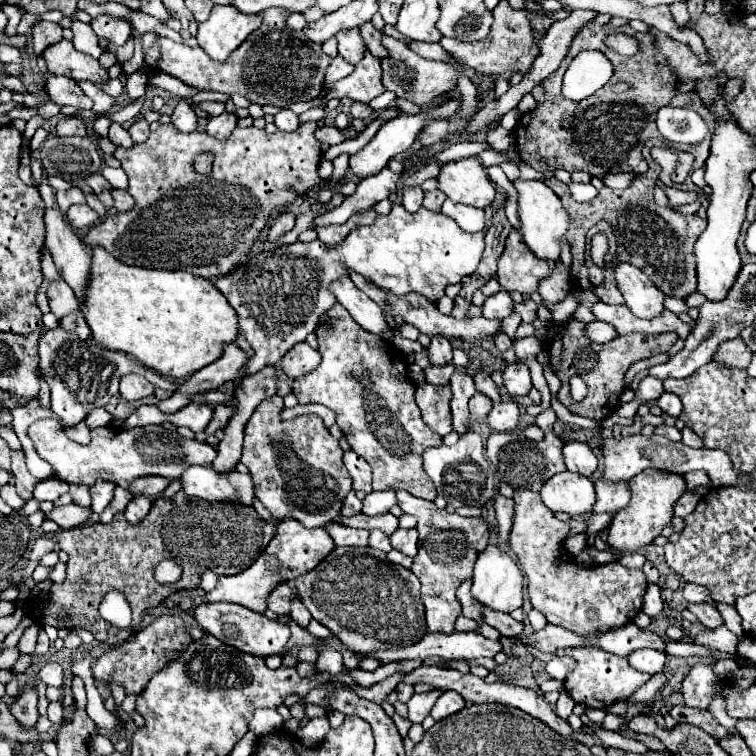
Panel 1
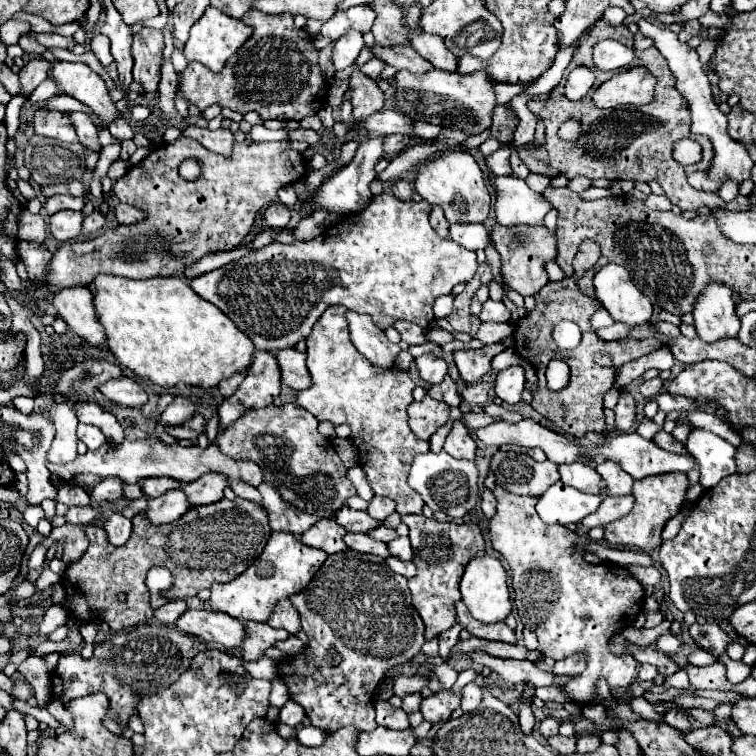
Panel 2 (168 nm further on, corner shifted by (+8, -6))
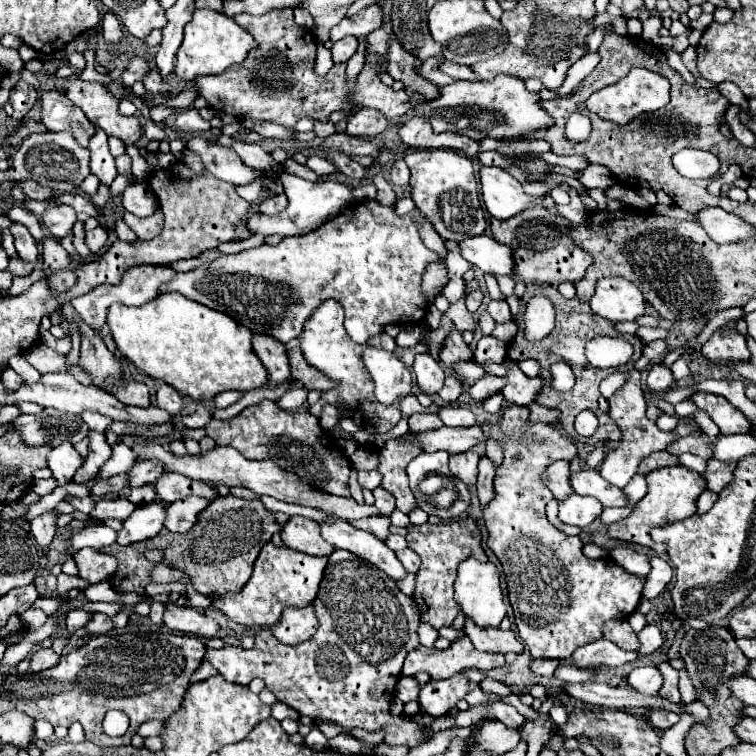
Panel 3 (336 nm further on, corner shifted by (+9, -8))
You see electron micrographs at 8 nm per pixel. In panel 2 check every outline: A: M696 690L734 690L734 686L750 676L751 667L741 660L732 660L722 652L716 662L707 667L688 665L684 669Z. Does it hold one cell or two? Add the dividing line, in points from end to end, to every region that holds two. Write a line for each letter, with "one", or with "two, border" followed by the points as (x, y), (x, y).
A: two, border (716, 659), (725, 666), (726, 677), (734, 685)

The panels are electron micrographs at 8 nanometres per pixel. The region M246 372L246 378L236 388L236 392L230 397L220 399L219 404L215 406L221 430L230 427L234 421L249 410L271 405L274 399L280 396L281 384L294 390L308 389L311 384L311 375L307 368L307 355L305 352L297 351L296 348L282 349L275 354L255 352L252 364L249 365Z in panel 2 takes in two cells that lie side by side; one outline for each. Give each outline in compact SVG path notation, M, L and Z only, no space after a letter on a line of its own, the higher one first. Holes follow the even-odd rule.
M296 348L282 349L275 353L277 365L280 368L281 384L290 389L308 389L311 384L311 375L307 368L307 355Z
M253 353L252 364L246 372L246 378L236 388L236 392L220 399L215 406L221 430L230 427L249 410L271 405L280 396L281 373L275 354Z

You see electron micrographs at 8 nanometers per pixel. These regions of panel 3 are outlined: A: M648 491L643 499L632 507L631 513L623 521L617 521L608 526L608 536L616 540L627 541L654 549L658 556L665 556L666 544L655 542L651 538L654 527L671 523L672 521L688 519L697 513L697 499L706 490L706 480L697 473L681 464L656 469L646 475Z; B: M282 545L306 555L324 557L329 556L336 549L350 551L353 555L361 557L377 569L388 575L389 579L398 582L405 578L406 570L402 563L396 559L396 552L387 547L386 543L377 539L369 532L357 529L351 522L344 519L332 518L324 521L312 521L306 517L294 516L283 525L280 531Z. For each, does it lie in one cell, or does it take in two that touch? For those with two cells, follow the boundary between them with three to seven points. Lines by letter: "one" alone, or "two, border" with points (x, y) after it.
A: one
B: two, border (318, 522), (319, 533), (335, 549)

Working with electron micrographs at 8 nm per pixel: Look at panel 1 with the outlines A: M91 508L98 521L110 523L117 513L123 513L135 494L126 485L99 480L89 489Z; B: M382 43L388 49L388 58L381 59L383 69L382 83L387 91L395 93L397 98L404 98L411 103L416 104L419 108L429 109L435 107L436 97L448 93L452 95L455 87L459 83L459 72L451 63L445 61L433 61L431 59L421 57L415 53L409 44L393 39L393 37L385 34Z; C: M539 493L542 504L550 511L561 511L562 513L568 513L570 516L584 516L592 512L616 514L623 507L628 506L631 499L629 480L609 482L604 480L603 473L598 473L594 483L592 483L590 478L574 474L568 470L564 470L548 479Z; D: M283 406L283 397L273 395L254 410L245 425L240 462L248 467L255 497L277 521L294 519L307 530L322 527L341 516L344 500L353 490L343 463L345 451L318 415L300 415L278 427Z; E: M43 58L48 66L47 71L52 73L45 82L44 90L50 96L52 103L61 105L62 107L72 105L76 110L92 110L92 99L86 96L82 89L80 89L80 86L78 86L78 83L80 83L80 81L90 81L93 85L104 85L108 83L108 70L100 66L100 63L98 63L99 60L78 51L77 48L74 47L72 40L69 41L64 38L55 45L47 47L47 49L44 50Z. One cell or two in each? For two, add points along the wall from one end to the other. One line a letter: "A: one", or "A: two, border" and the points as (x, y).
A: two, border (117, 484), (114, 488), (113, 496), (97, 515)
B: one
C: two, border (593, 483), (595, 494), (593, 511)
D: one
E: two, border (52, 74), (65, 75), (77, 83)

